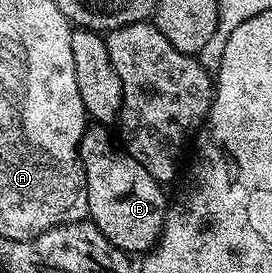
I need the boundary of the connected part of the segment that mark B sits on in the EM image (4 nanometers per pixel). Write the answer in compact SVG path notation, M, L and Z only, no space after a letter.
M95 122L85 127L80 139L80 165L84 167L88 191L88 216L96 229L112 243L129 254L147 254L156 247L164 229L165 189L143 166L138 166L123 147L112 145L107 127Z

